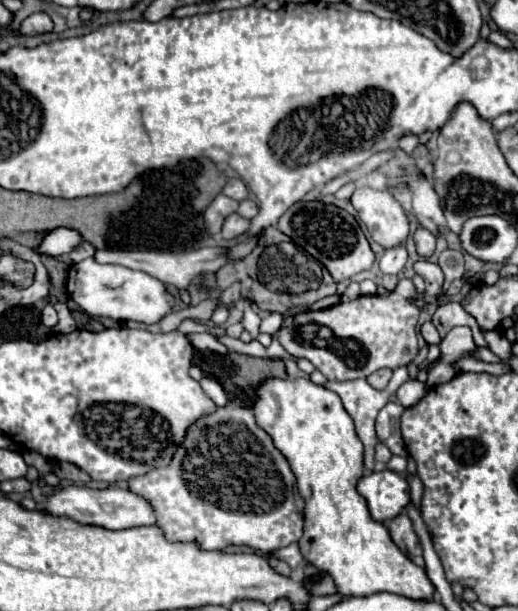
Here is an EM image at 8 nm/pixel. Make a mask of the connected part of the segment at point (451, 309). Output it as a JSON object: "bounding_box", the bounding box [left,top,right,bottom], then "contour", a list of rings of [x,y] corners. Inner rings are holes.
{"bounding_box":[433,301,488,347],"contour":[[[445,301],[445,303],[439,303],[437,305],[437,311],[433,315],[433,323],[439,331],[439,335],[443,337],[449,329],[457,327],[457,325],[465,325],[465,327],[471,327],[472,333],[475,335],[475,344],[478,347],[488,347],[483,334],[481,333],[479,326],[475,323],[475,319],[463,311],[463,307],[455,301]]]}

